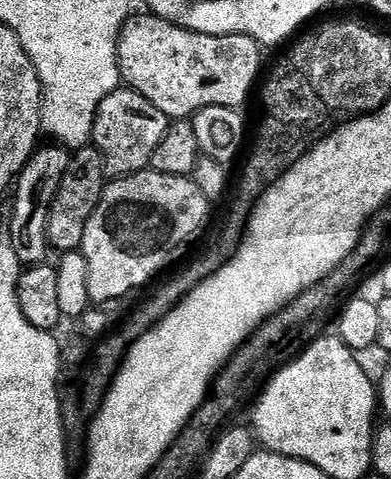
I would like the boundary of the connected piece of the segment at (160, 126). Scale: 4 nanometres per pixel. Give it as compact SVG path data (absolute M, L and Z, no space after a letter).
M120 86L101 102L95 115L93 126L93 147L101 154L103 167L112 177L133 176L144 171L153 158L161 138L165 138L169 127L169 118L153 106L140 92L132 92L126 86Z

